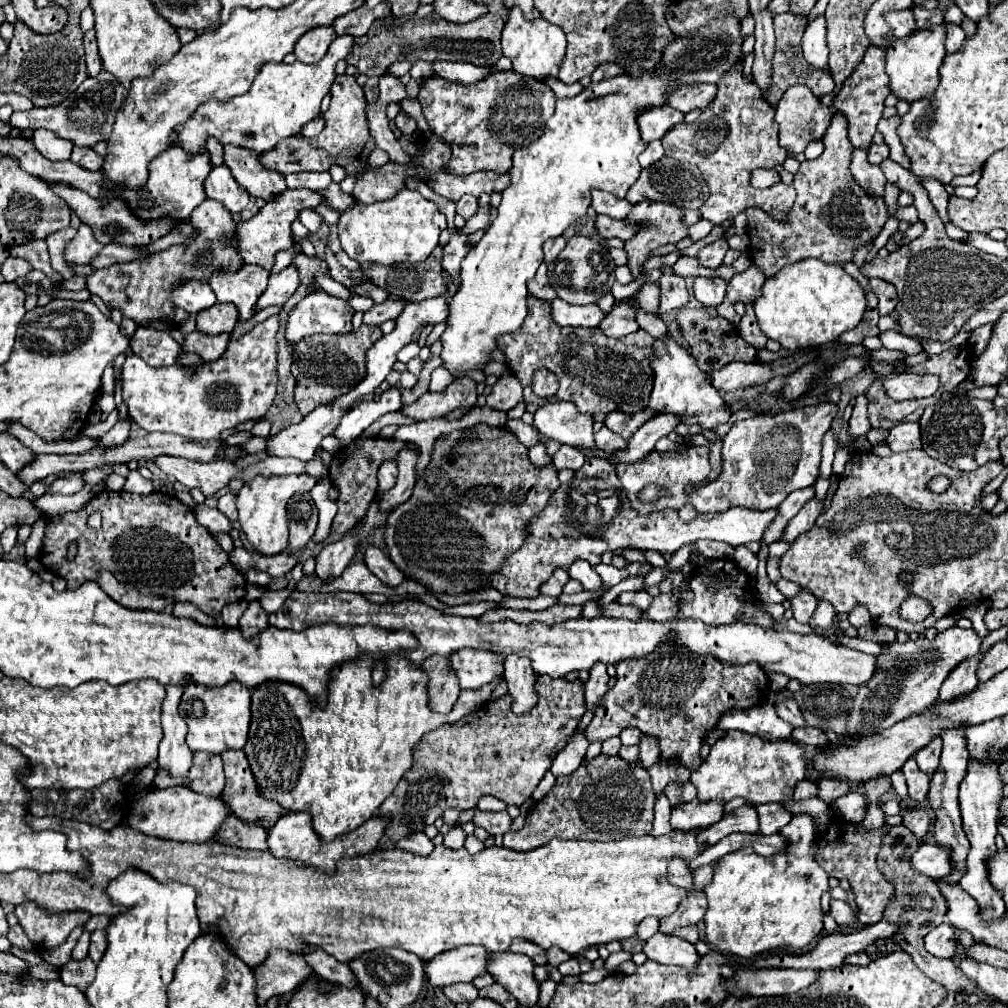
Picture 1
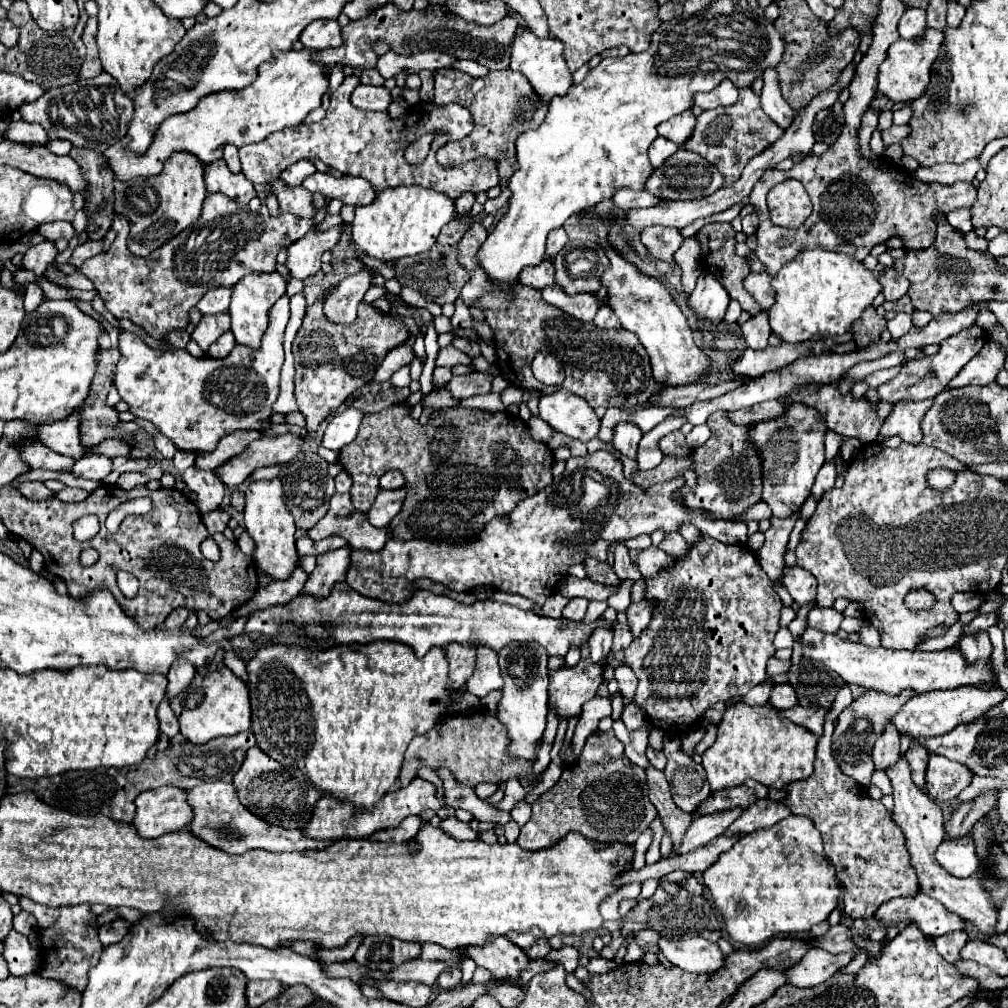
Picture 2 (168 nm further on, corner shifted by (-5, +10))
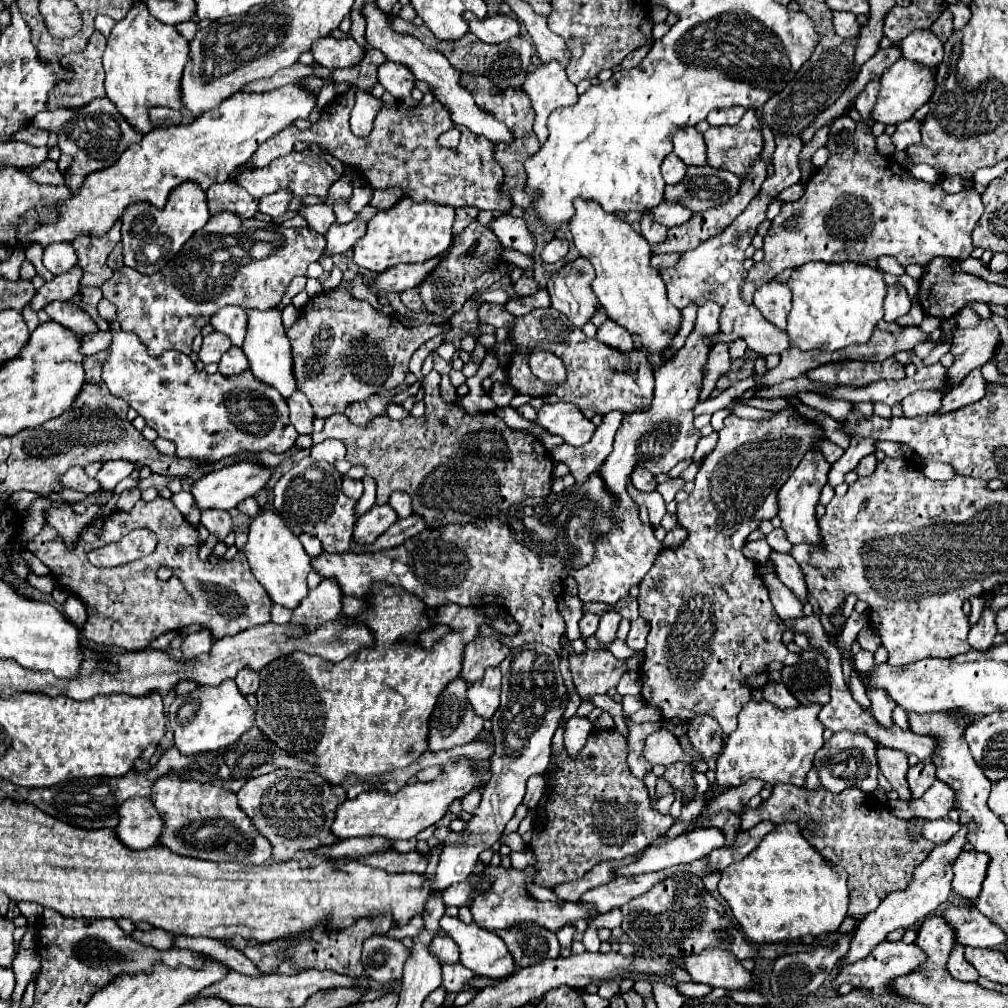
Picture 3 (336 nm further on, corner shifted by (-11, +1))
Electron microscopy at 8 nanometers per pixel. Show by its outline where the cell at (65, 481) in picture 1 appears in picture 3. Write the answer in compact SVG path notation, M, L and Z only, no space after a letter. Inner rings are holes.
M108 461L108 463L104 463L102 469L98 471L96 479L100 481L100 485L102 485L106 491L114 491L114 487L116 487L124 477L128 477L132 471L134 471L134 463L128 463L128 461Z

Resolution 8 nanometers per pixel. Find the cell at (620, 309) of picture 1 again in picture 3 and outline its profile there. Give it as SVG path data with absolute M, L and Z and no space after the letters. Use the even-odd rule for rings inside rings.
M606 319L604 325L598 329L596 339L600 339L602 343L608 343L608 347L616 347L618 351L632 351L632 337L630 333L614 323L612 319Z

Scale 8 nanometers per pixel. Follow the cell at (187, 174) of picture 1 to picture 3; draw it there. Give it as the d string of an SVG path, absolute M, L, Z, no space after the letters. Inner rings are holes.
M184 183L180 187L176 187L164 209L156 209L154 205L148 203L136 203L132 207L128 207L122 215L122 255L124 255L124 265L144 273L144 275L152 275L156 271L160 271L178 251L180 247L194 235L194 231L198 231L200 227L206 225L206 221L210 219L208 207L206 207L206 193L196 185L196 183ZM148 245L156 245L160 251L160 257L156 261L146 261L146 247Z

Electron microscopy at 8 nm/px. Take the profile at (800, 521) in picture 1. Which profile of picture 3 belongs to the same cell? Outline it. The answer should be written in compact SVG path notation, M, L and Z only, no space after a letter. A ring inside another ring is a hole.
M852 437L850 447L848 447L848 449L844 451L844 455L832 465L832 469L830 469L830 473L828 473L828 481L832 483L832 487L840 485L840 483L844 481L844 475L846 475L848 471L852 471L852 469L858 465L858 461L860 461L862 457L870 455L870 453L876 453L876 439L864 439L864 437L856 439L856 437Z

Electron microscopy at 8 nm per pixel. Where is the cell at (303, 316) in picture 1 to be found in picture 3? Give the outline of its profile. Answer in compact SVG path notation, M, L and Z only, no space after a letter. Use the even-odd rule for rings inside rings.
M438 255L436 259L428 259L428 263L410 263L410 265L390 267L388 271L376 275L374 289L384 289L386 293L390 291L402 293L406 289L418 287L440 265L440 259L444 257Z

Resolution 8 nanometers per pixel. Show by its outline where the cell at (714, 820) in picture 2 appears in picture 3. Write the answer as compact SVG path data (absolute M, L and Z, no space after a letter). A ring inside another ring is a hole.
M702 827L694 829L690 833L678 835L674 839L668 839L666 843L646 847L640 855L640 859L634 859L628 867L622 867L616 871L618 877L634 877L642 873L652 873L660 869L668 869L674 865L686 865L696 859L702 859L710 855L710 851L724 845L724 835L718 829Z

